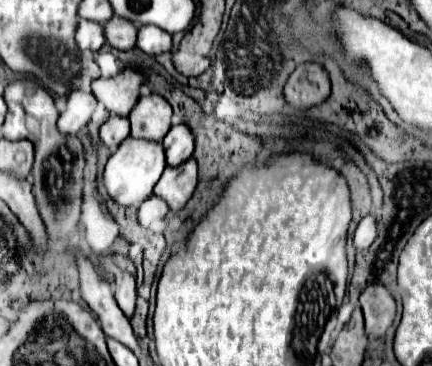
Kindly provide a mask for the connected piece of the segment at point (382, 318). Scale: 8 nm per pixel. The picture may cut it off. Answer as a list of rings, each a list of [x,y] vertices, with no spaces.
[[[371,283],[363,289],[359,303],[365,315],[367,337],[371,341],[383,337],[395,319],[395,299],[389,289],[381,287],[381,283]]]

